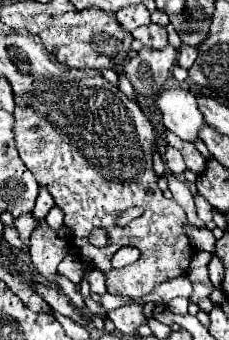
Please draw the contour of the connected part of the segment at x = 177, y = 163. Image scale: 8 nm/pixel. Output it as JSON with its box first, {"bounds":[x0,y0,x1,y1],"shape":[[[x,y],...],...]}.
{"bounds":[164,147,186,175],"shape":[[[166,147],[166,153],[164,153],[164,159],[166,159],[166,167],[174,173],[174,175],[182,175],[186,165],[184,165],[184,159],[182,155],[178,153],[178,149],[172,149],[172,147]]]}

